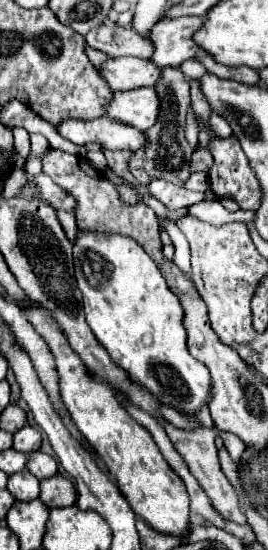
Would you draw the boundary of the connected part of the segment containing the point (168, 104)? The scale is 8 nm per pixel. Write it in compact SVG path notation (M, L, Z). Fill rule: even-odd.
M164 68L162 84L158 84L156 90L162 100L162 112L158 116L158 124L146 130L146 134L150 136L150 144L146 144L142 152L134 152L128 160L128 166L140 184L150 184L152 178L164 178L172 184L184 186L184 182L190 178L190 156L192 156L192 148L184 138L186 112L190 108L190 84L186 82L184 74L178 68Z

